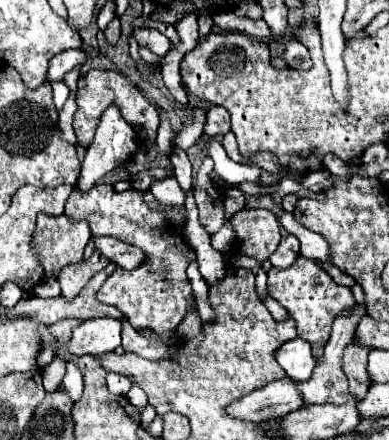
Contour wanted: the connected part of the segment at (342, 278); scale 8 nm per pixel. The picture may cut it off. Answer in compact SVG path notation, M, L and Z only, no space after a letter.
M315 261L319 267L323 267L323 269L327 269L327 273L329 273L329 277L335 281L335 283L339 283L339 285L345 285L345 287L351 287L355 281L353 281L353 277L349 277L347 273L341 273L335 265L331 265L331 263L327 263L327 261Z

